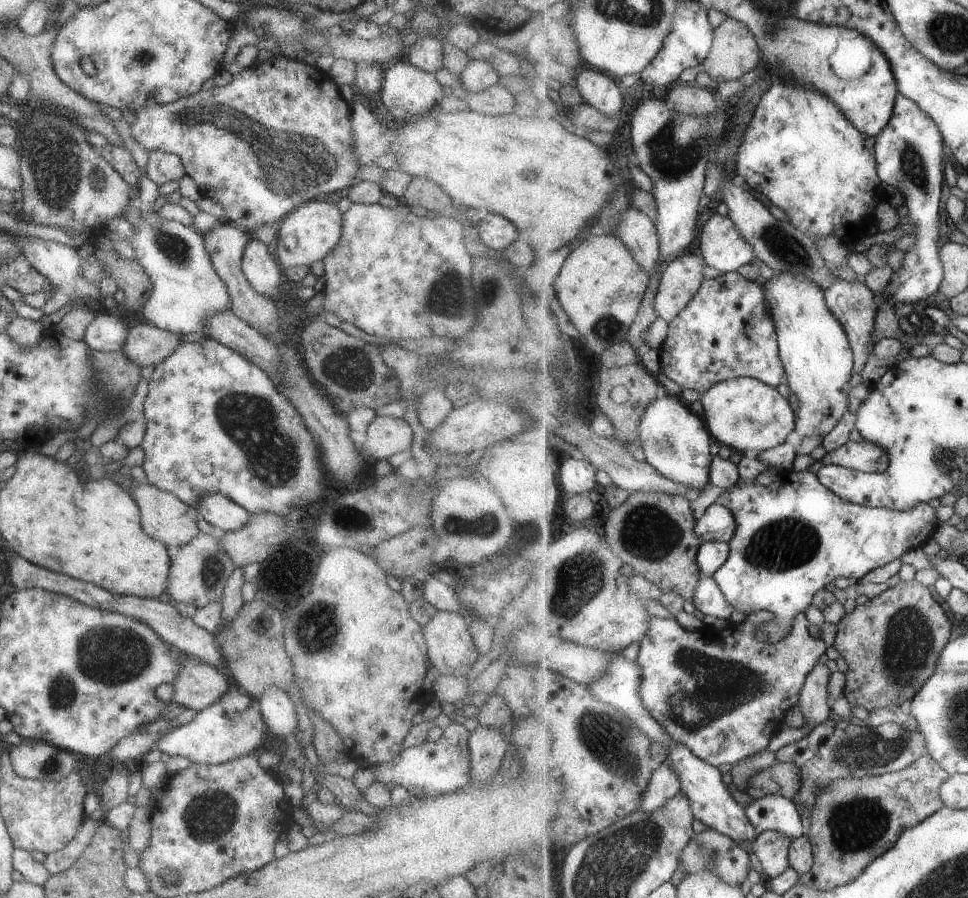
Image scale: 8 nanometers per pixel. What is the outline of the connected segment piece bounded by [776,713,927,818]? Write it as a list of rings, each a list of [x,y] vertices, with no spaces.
[[[833,713],[805,737],[781,747],[776,755],[779,763],[794,764],[800,768],[802,785],[792,801],[800,812],[806,813],[810,818],[820,792],[827,789],[832,781],[846,779],[854,773],[877,776],[902,771],[924,757],[926,748],[924,736],[919,730],[911,733],[894,723],[869,728],[857,721],[845,721]]]

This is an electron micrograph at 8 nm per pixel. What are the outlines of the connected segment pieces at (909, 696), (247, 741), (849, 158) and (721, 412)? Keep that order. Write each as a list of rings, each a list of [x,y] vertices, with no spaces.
[[[917,579],[900,580],[878,597],[872,598],[864,605],[855,606],[853,612],[844,616],[837,625],[838,631],[833,646],[848,664],[844,696],[853,708],[863,706],[869,713],[880,708],[895,710],[907,706],[936,673],[942,650],[951,640],[951,620],[947,618],[947,612],[933,598],[929,588]]]
[[[227,678],[224,693],[221,693],[216,701],[196,711],[190,721],[163,733],[152,750],[159,750],[164,759],[170,756],[183,756],[191,763],[216,765],[244,757],[247,753],[261,752],[261,744],[266,734],[265,721],[256,699]]]
[[[775,82],[771,86],[771,90],[767,94],[763,94],[763,100],[759,102],[757,106],[757,112],[755,112],[755,118],[753,122],[749,123],[749,128],[746,128],[743,136],[743,143],[739,146],[737,155],[737,175],[741,176],[747,187],[755,192],[759,192],[767,200],[769,200],[771,207],[779,214],[785,216],[787,220],[799,230],[810,234],[812,237],[815,235],[821,236],[839,236],[839,226],[847,226],[847,224],[853,224],[853,226],[859,226],[859,224],[865,224],[863,218],[867,220],[871,216],[871,210],[877,208],[879,202],[883,203],[882,190],[885,186],[880,174],[878,173],[878,162],[876,159],[876,138],[870,137],[868,134],[861,132],[847,117],[837,104],[832,99],[823,96],[823,94],[817,94],[813,90],[807,90],[807,88],[801,88],[801,86],[795,86],[795,84],[787,84],[787,82]]]
[[[751,377],[720,382],[702,394],[704,422],[713,439],[722,448],[731,448],[745,456],[763,453],[781,446],[796,430],[796,410],[777,388]]]

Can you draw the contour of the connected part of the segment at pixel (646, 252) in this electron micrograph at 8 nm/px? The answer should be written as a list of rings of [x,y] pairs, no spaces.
[[[633,208],[623,216],[616,230],[616,236],[628,246],[636,261],[649,274],[655,274],[660,264],[661,252],[657,229],[649,216]]]

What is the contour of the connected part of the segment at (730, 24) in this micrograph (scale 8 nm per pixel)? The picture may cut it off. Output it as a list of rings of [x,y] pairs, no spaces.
[[[727,18],[714,30],[709,56],[702,62],[704,71],[717,84],[739,80],[761,64],[760,46],[748,26]]]

